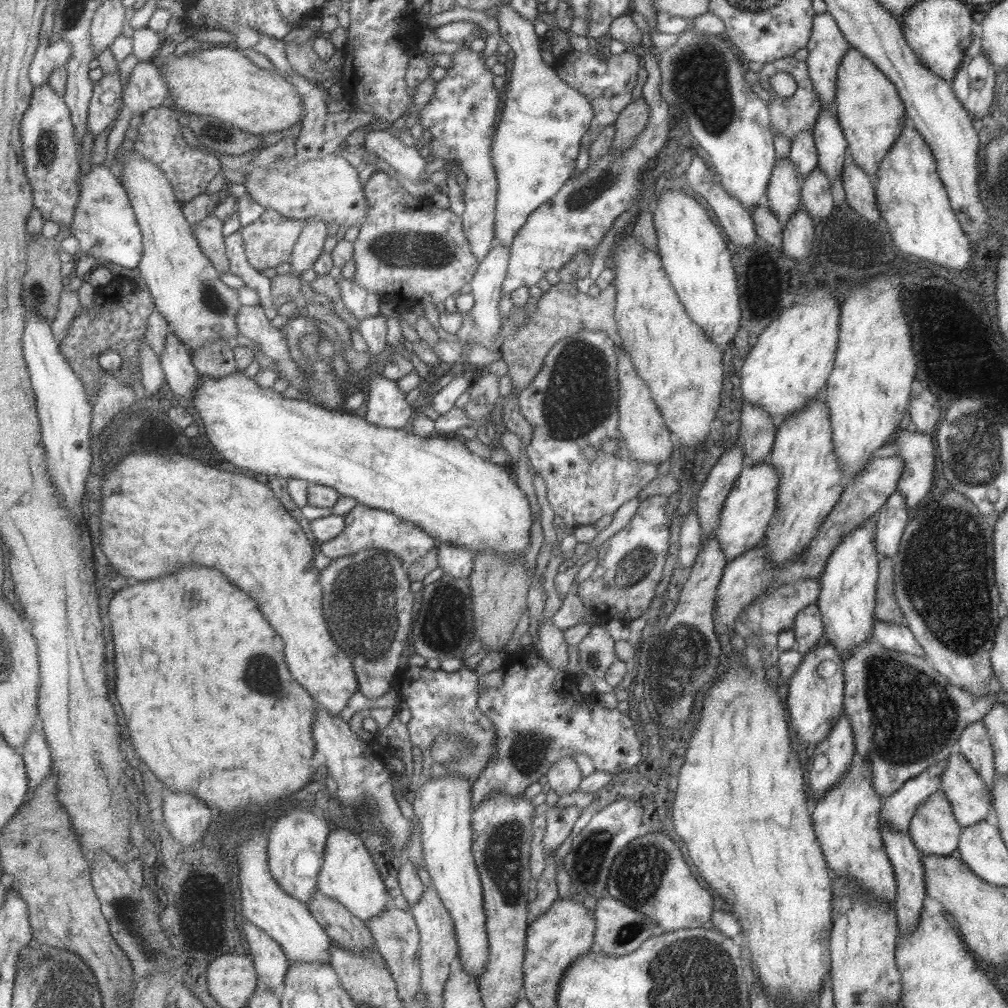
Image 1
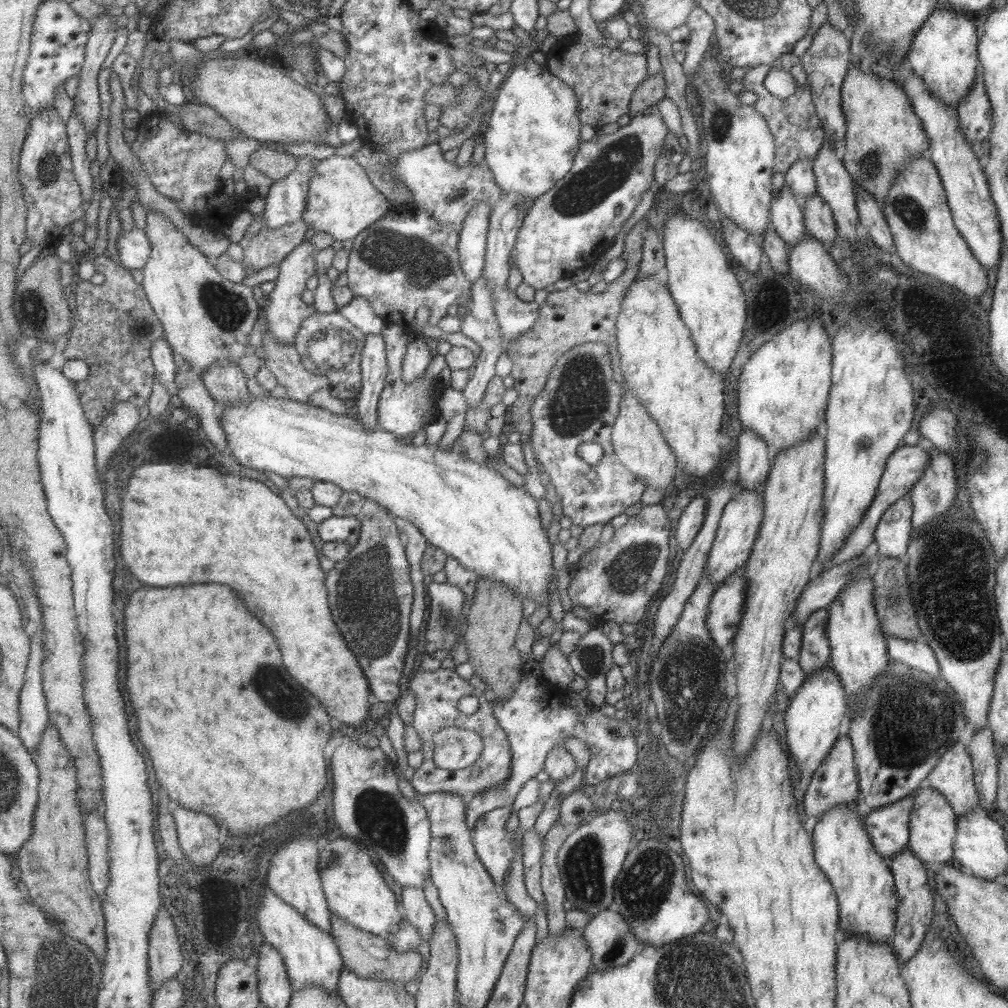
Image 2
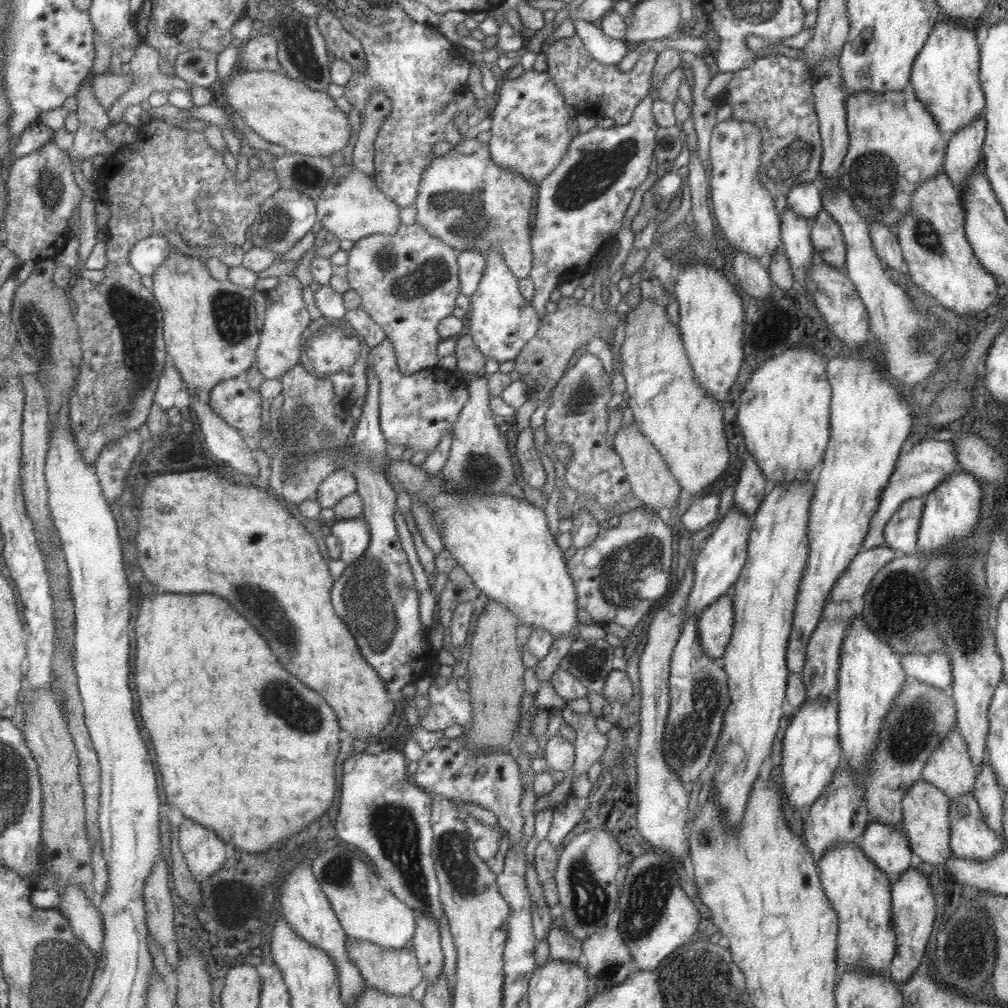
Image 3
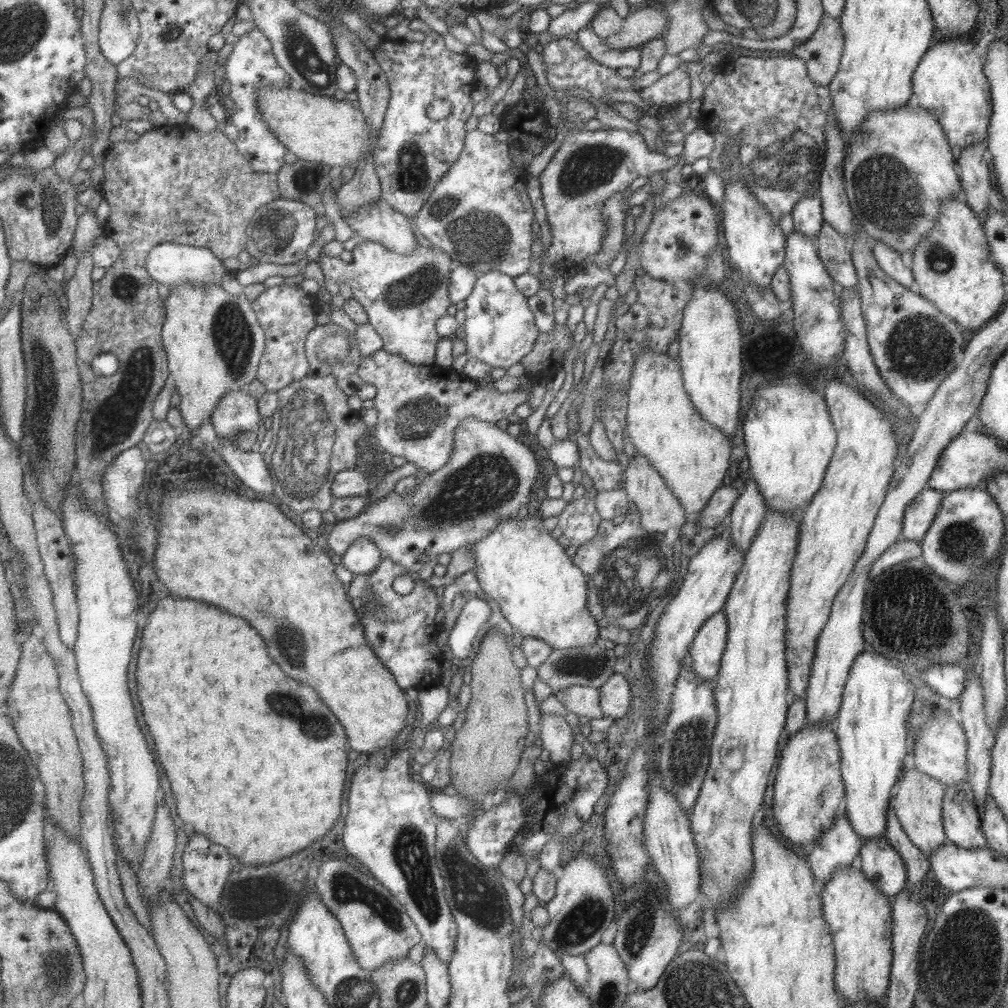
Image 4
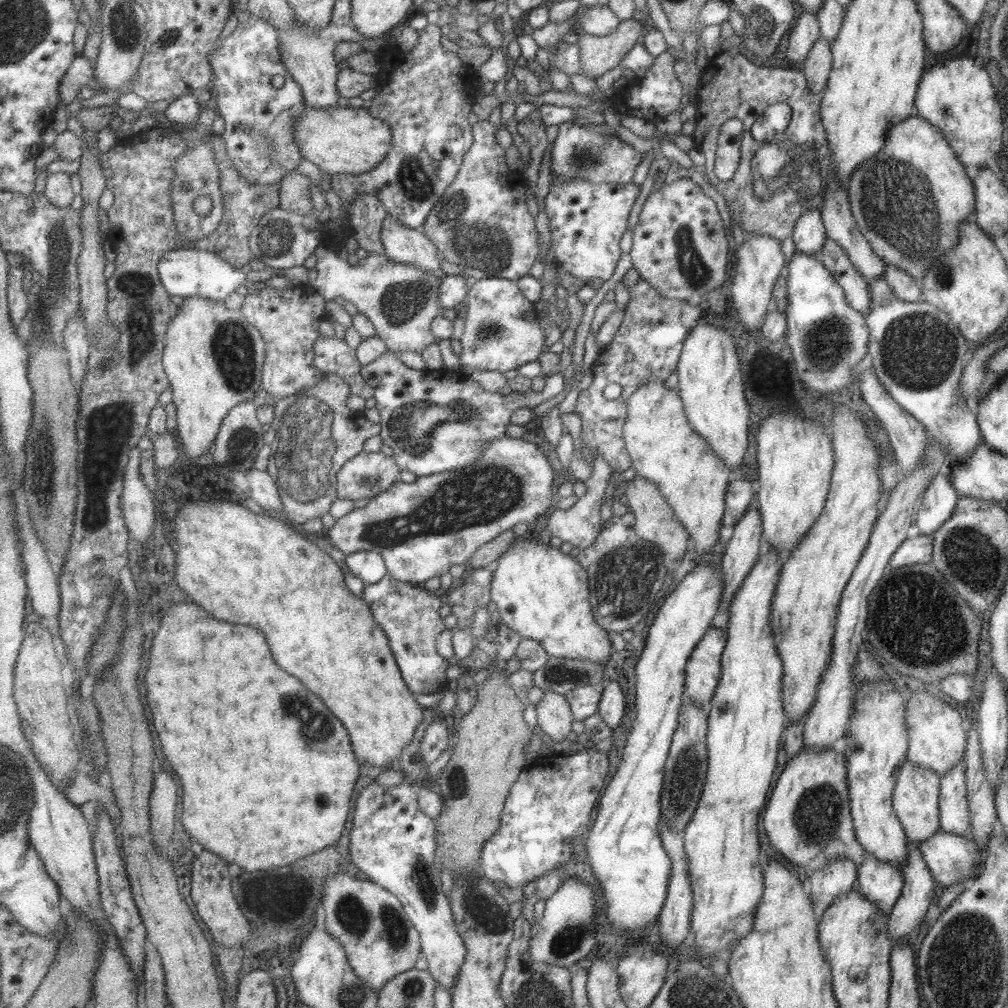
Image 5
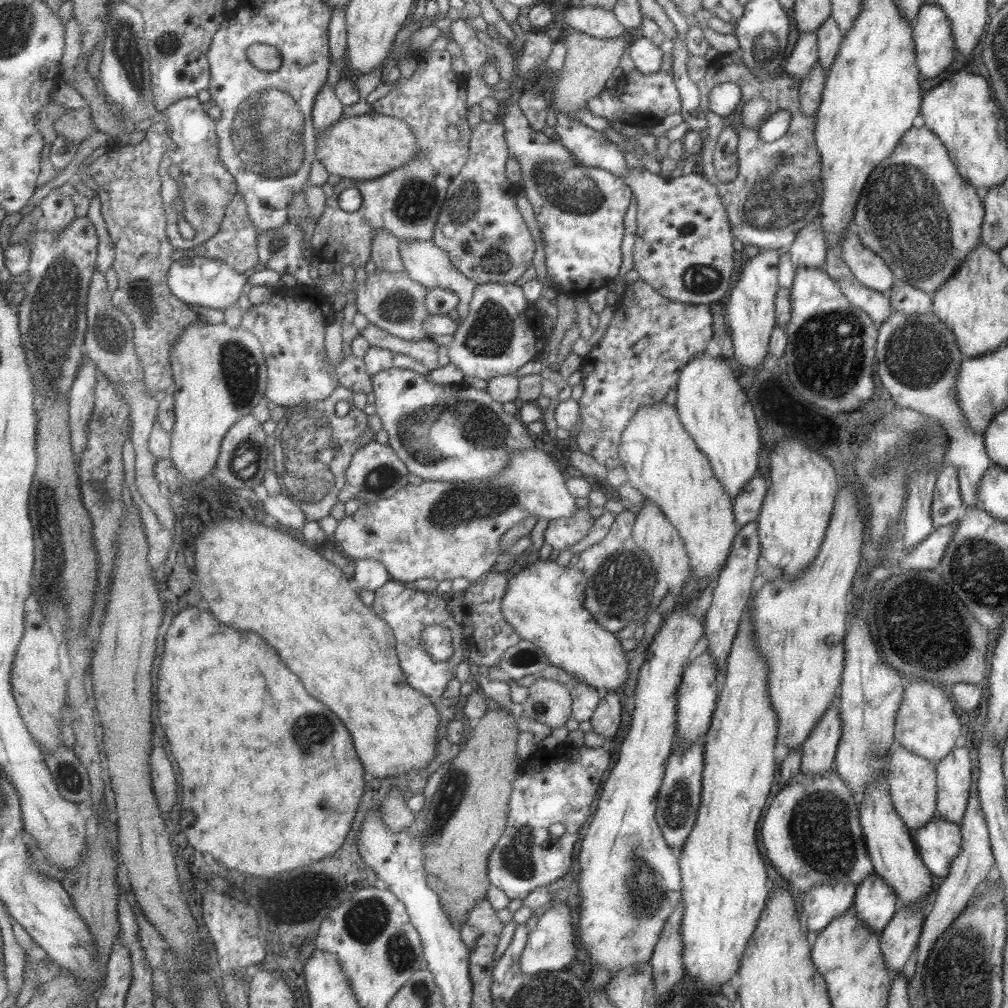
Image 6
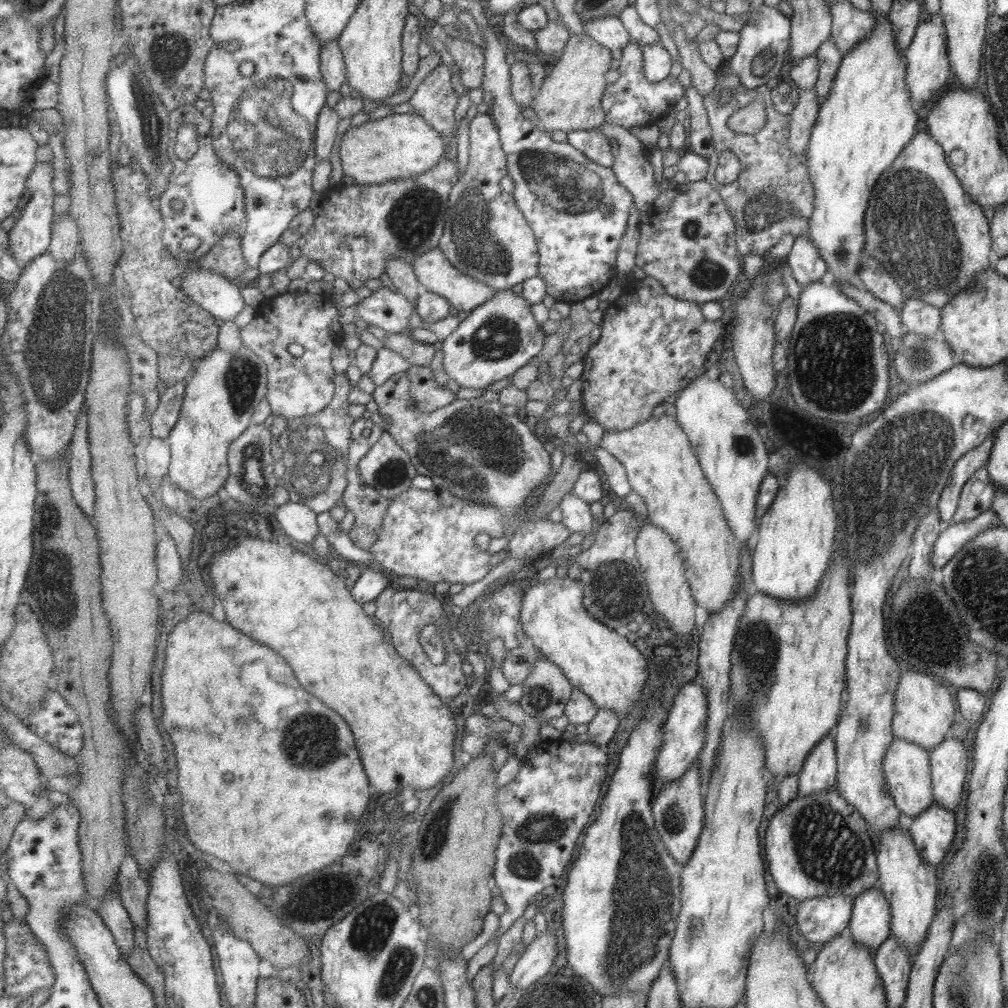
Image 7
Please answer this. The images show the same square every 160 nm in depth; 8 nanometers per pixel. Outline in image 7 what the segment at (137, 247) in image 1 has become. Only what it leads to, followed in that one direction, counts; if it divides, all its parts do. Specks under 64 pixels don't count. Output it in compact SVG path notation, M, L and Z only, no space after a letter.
M203 268L189 269L184 276L183 287L191 300L208 310L219 322L234 320L235 316L245 308L245 300L241 296L242 286L235 286L231 279L219 274L217 271Z

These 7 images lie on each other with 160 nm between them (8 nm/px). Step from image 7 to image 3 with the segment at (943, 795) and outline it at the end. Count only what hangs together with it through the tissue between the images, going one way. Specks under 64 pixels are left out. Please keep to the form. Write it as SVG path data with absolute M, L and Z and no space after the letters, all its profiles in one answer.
M972 792L948 801L952 856L963 860L985 860L1006 848L1004 840L983 822Z

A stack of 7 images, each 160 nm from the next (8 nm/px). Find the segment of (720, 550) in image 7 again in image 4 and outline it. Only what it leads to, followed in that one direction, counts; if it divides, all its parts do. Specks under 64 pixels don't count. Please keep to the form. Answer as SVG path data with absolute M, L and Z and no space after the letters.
M641 352L633 360L633 372L628 382L628 404L626 409L625 433L637 453L642 454L649 466L663 478L669 490L677 498L679 504L688 512L700 513L703 505L720 486L725 472L729 468L730 440L716 426L710 425L701 418L697 409L689 402L689 396L683 388L681 368L678 360L665 354Z

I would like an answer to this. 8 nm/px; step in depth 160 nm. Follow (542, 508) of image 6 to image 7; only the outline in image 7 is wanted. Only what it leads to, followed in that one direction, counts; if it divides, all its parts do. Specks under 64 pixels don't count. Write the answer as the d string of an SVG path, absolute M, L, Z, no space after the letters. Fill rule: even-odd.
M410 486L397 496L390 499L382 522L374 534L375 542L369 546L368 552L374 558L374 565L389 570L397 578L402 576L415 577L435 584L444 580L448 583L461 583L463 586L481 580L489 572L489 558L491 553L482 552L473 543L474 536L479 533L488 534L497 539L503 535L504 520L493 505L474 503L465 499L458 499L449 491L432 487L420 490ZM572 491L565 493L558 504L561 513L560 523L571 533L581 532L583 538L591 531L594 519L589 513L589 504L575 496Z

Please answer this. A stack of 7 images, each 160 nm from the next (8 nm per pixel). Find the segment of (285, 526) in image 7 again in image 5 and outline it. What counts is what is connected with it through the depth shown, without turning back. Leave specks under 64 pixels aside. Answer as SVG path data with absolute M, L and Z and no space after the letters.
M248 470L246 479L250 484L251 497L264 510L282 510L281 500L279 500L278 485L273 483L269 472L265 470Z

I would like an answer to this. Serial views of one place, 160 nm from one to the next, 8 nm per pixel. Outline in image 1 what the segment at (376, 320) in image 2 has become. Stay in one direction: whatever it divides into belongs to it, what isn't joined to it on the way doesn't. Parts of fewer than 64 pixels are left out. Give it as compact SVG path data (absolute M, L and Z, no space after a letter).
M340 276L336 279L336 288L343 306L357 319L357 322L361 322L366 316L385 311L379 304L377 295L373 291L365 290L353 278Z

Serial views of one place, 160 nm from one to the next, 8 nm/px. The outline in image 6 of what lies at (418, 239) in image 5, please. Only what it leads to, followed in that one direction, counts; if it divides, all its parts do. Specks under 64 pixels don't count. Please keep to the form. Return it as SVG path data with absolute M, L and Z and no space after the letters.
M432 239L399 241L398 253L404 268L411 280L425 286L426 289L435 287L446 288L457 295L457 306L455 309L458 314L458 321L463 321L468 315L468 304L472 296L473 287L477 283L466 276L463 276L448 259L448 254L442 248L435 246Z

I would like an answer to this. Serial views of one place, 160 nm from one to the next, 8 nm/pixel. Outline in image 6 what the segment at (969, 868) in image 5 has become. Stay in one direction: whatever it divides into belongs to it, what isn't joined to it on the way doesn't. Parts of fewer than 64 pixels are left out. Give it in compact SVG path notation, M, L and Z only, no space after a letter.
M936 816L913 832L912 838L927 871L932 876L944 878L961 850L959 825Z

